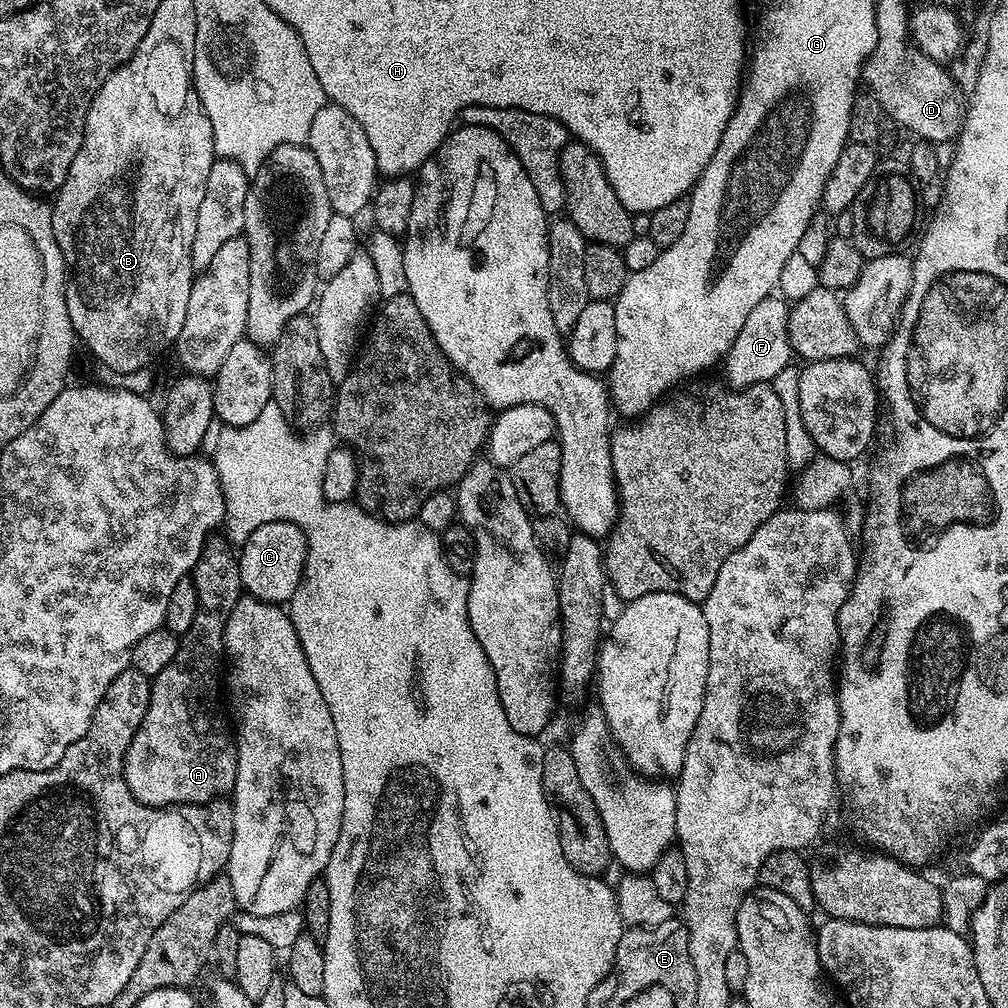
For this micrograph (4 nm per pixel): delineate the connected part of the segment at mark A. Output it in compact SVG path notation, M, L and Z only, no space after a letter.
M209 539L205 544L190 573L198 594L194 626L180 637L180 649L178 654L174 654L174 662L170 662L162 674L151 677L152 689L146 714L124 755L124 777L130 794L151 808L167 808L169 804L209 804L211 800L227 797L236 786L236 741L216 707L220 704L220 688L222 692L224 631L234 606L242 599L242 587L237 553L227 539L216 539Z

